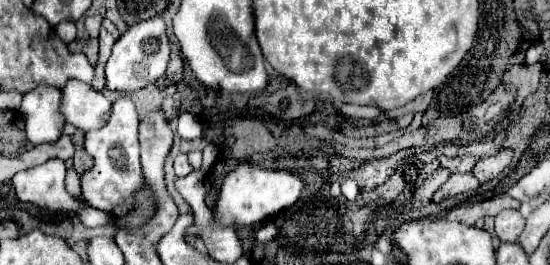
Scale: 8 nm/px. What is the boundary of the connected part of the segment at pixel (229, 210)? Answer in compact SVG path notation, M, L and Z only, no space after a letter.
M242 164L234 168L228 178L222 184L220 198L214 208L216 222L224 226L248 226L254 222L260 222L266 216L272 216L288 206L292 206L300 198L302 180L286 170L264 170L258 166Z

